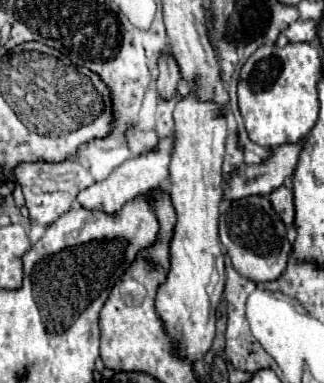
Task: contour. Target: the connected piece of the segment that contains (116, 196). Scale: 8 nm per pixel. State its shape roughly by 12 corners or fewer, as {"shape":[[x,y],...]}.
{"shape":[[173,137],[87,187],[77,203],[115,213],[149,189],[165,189]]}

